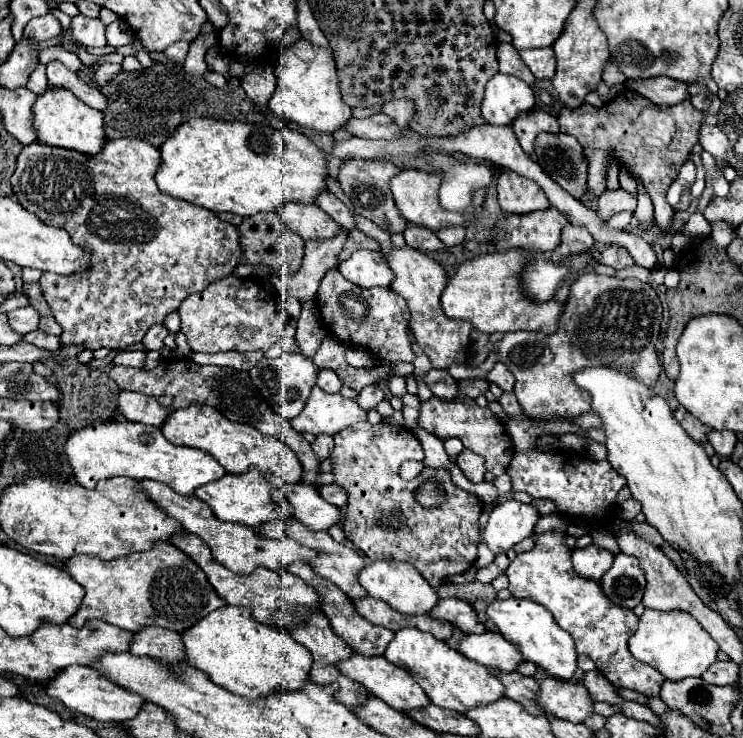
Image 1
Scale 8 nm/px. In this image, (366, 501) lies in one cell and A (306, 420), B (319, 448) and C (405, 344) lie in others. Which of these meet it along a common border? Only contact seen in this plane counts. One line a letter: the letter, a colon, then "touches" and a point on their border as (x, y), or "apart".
A: touches (349, 426)
B: touches (333, 446)
C: apart

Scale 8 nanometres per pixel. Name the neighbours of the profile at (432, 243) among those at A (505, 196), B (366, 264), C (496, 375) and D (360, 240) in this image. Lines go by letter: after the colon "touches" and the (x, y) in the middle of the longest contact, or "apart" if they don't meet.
A: apart
B: apart
C: apart
D: apart

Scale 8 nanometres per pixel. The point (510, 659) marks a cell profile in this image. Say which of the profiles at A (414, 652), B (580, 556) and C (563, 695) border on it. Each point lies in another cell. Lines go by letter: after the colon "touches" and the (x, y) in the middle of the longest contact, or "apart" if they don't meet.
A: touches (474, 660)
B: apart
C: apart

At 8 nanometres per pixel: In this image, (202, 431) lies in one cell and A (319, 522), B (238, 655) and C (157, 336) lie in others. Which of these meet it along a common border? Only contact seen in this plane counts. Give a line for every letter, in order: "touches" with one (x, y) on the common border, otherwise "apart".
A: touches (290, 482)
B: apart
C: apart

